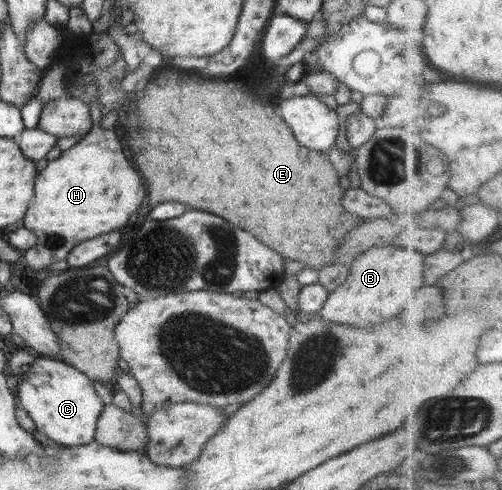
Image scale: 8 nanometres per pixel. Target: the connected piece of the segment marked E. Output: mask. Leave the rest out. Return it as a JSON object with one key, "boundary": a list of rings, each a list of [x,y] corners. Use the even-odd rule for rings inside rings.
{"boundary":[[[164,70],[164,72],[160,72],[160,74],[156,74],[142,90],[140,90],[140,96],[132,102],[132,106],[130,106],[130,102],[132,102],[132,95],[130,95],[130,99],[128,100],[128,104],[122,111],[122,119],[117,127],[117,132],[120,134],[121,142],[123,146],[128,146],[130,148],[130,152],[132,152],[132,158],[134,158],[134,164],[138,166],[138,172],[140,174],[144,174],[144,178],[146,178],[146,186],[148,186],[148,198],[150,198],[150,204],[160,204],[160,202],[170,202],[170,200],[174,200],[174,202],[182,202],[182,204],[186,204],[186,206],[192,206],[192,208],[198,208],[198,210],[204,210],[204,212],[214,212],[216,216],[222,216],[224,220],[228,220],[228,222],[232,222],[234,226],[238,226],[238,228],[242,228],[242,230],[246,230],[246,232],[250,232],[250,234],[254,234],[258,240],[262,240],[262,242],[266,242],[266,246],[268,248],[272,248],[272,250],[276,250],[280,256],[284,256],[285,260],[291,260],[296,262],[301,262],[304,266],[310,266],[310,268],[320,269],[325,265],[332,265],[332,262],[335,260],[340,261],[341,259],[336,258],[338,254],[336,254],[336,250],[340,247],[340,242],[342,242],[342,238],[354,228],[354,226],[360,226],[364,220],[362,218],[358,218],[358,216],[352,216],[352,214],[348,214],[344,208],[342,208],[342,204],[340,204],[340,200],[342,200],[342,196],[344,196],[344,188],[340,186],[340,176],[338,176],[338,172],[336,172],[336,168],[334,168],[334,164],[328,160],[328,155],[326,152],[324,154],[320,154],[320,152],[314,152],[314,150],[310,150],[310,148],[304,148],[304,146],[300,146],[298,142],[296,142],[296,138],[292,136],[292,130],[288,128],[288,124],[280,118],[280,116],[276,116],[274,114],[274,106],[270,104],[270,102],[264,102],[260,96],[256,96],[256,102],[254,102],[254,92],[252,90],[248,90],[246,86],[242,86],[242,84],[238,84],[238,82],[234,82],[234,80],[204,80],[204,78],[198,78],[198,76],[192,76],[192,74],[182,74],[180,72],[180,76],[178,76],[178,72],[172,72],[172,70]]]}

